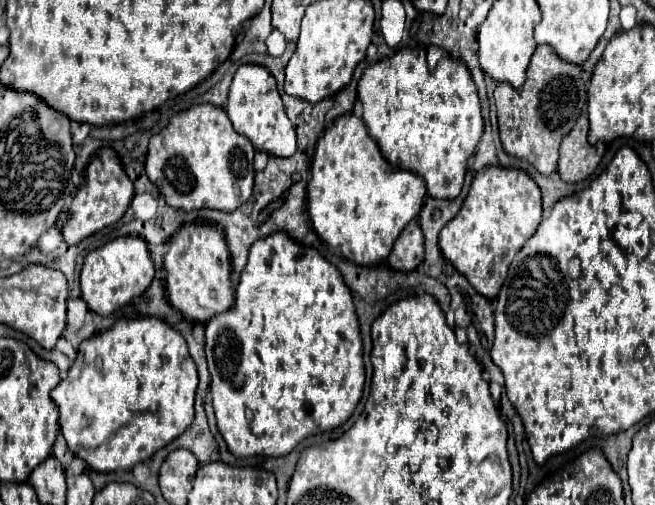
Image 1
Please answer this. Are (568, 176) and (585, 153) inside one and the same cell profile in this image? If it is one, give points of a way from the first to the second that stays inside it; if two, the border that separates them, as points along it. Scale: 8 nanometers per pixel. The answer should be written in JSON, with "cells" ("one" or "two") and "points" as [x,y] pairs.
{"cells":"one","points":[[575,162]]}

